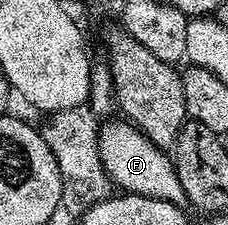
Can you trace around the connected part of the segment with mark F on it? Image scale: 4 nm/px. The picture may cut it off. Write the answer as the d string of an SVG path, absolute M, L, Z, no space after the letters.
M114 122L103 124L98 133L99 157L113 186L123 192L185 206L188 197L182 191L175 162L171 156L165 150L158 148L156 144L150 143L144 133L131 122Z

